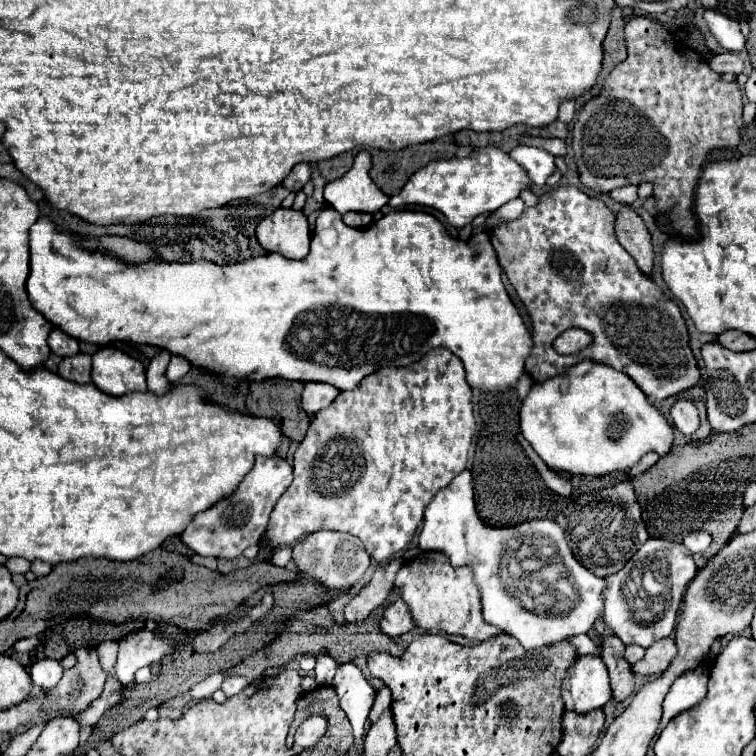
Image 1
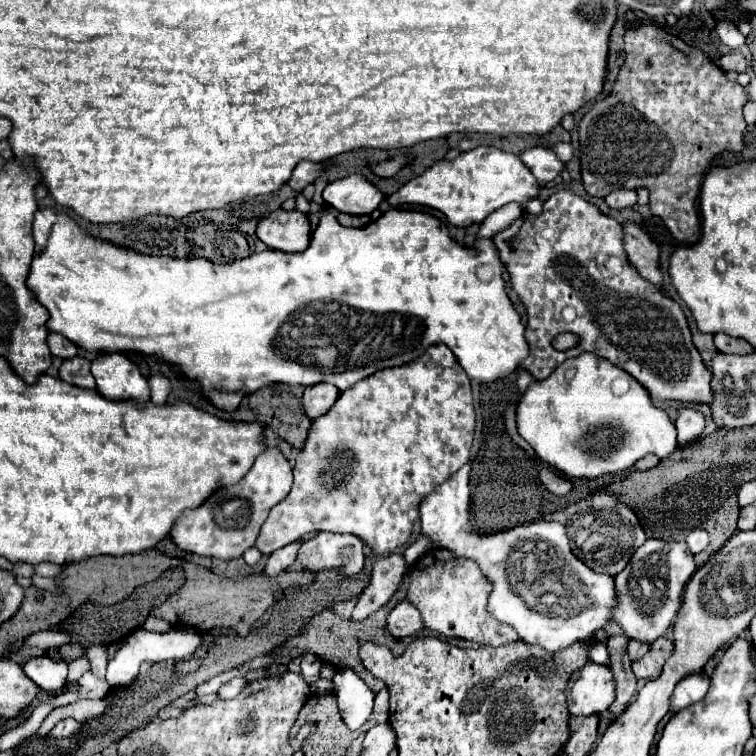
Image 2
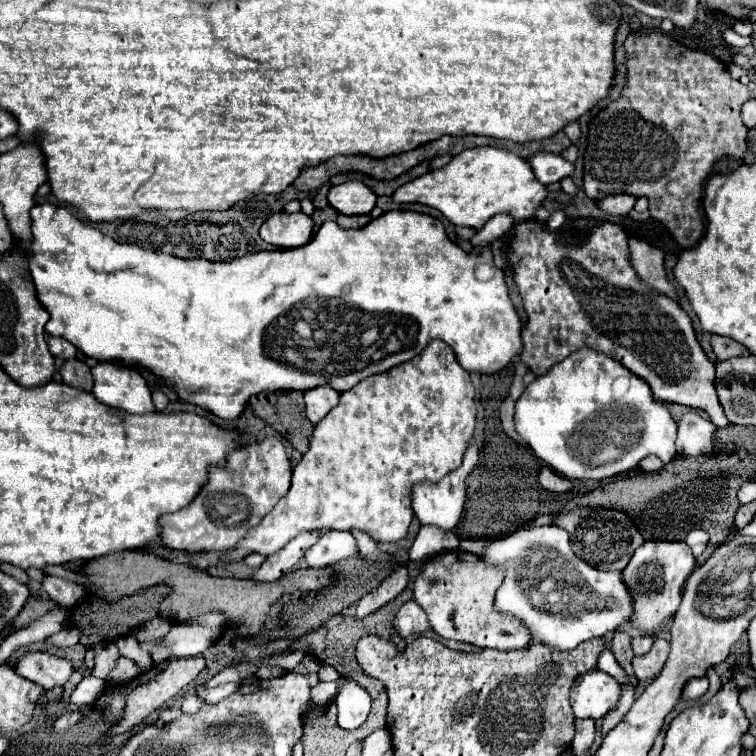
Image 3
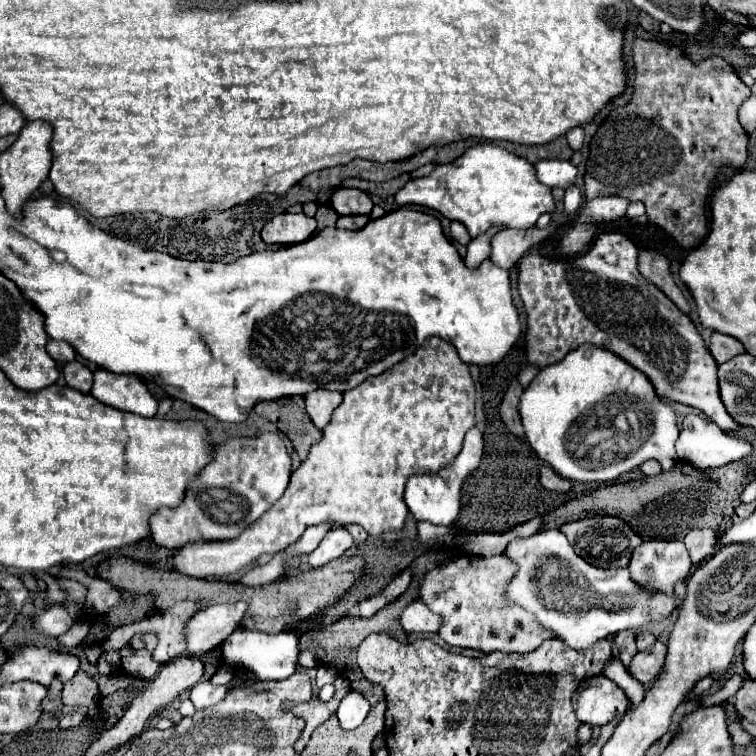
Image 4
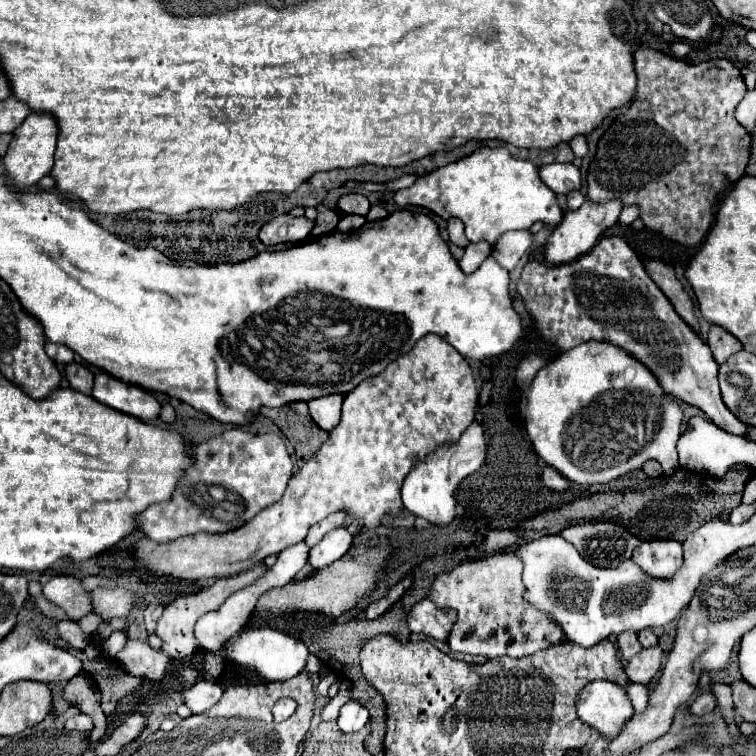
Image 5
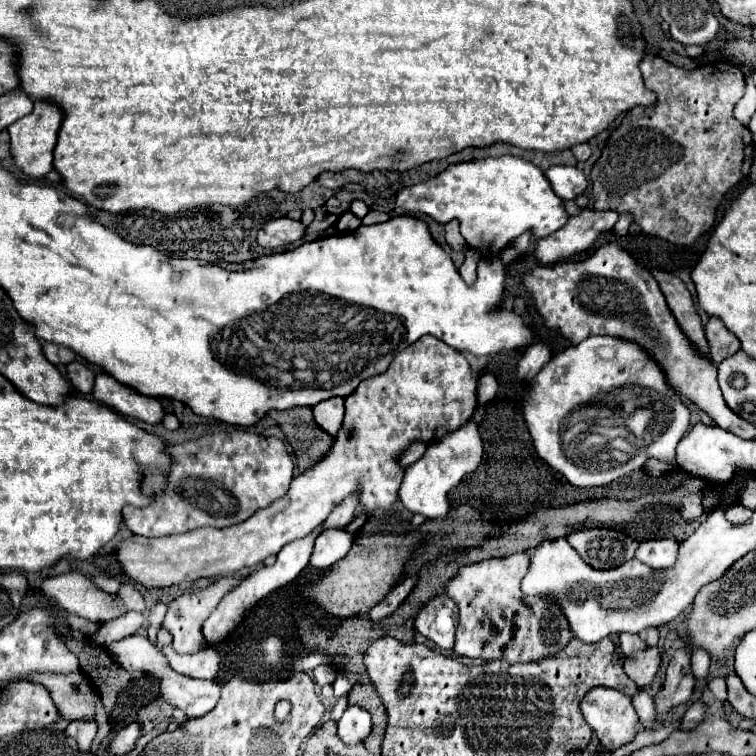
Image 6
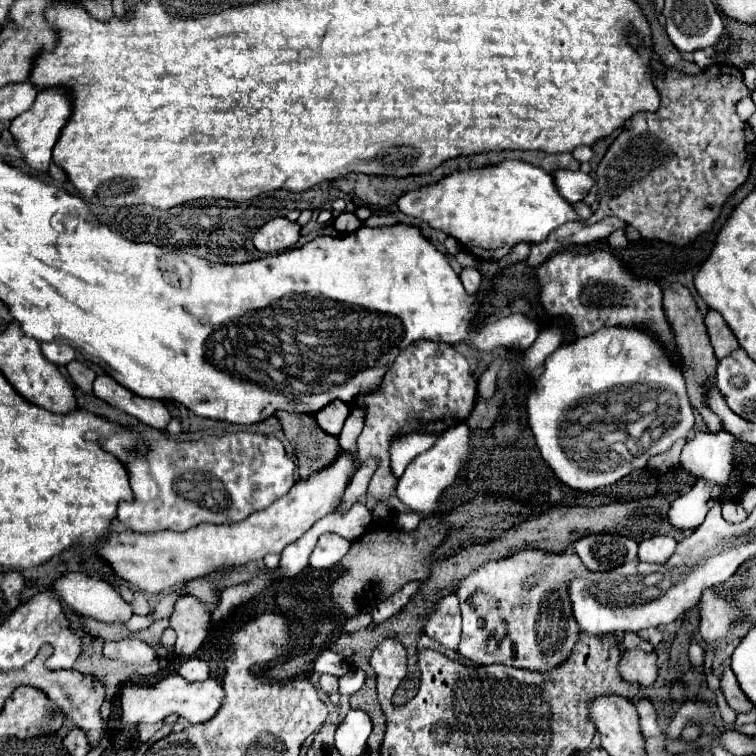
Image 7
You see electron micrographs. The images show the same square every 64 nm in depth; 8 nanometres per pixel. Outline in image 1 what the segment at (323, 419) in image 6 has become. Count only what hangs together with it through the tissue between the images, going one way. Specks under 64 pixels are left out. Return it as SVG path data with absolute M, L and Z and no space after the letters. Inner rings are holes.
M306 382L302 392L302 408L308 414L316 414L318 410L332 404L332 400L338 396L338 388L324 384L324 382Z

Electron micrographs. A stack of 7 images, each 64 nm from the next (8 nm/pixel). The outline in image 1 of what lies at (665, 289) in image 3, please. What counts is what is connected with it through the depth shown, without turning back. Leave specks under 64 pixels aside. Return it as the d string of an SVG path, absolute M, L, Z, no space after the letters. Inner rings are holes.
M622 206L616 214L616 236L624 250L636 260L640 270L644 274L650 274L654 260L650 232L640 214L636 214L630 206Z

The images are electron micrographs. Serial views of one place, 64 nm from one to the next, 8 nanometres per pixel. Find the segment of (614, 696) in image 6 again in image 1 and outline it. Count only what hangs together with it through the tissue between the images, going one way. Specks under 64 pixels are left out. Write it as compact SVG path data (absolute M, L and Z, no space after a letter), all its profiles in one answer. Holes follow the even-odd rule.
M578 656L566 672L568 676L562 682L562 698L566 710L584 714L596 708L602 708L610 698L608 670L598 656Z

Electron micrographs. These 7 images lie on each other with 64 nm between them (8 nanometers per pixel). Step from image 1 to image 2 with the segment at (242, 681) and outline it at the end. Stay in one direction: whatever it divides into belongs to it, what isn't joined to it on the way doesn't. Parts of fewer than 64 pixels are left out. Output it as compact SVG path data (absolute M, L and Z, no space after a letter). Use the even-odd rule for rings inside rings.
M232 678L228 684L224 684L222 688L220 688L220 698L234 698L234 696L238 696L240 694L240 690L246 686L248 682L246 682L246 678Z

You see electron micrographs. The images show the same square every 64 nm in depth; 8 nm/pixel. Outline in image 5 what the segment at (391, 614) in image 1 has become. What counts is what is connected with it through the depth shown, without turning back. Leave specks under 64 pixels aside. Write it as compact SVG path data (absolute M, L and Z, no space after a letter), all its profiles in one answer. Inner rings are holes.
M420 600L406 616L408 628L410 632L416 634L426 634L438 640L446 640L448 638L448 630L454 624L456 614L450 610L442 610L438 606L434 606L430 600Z

